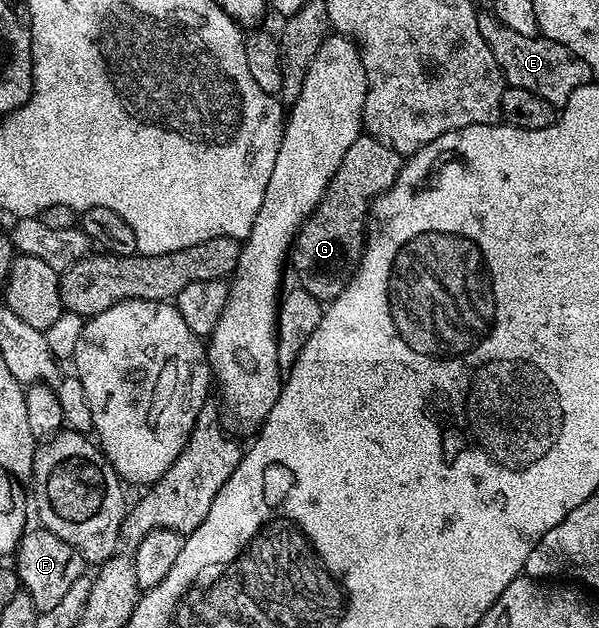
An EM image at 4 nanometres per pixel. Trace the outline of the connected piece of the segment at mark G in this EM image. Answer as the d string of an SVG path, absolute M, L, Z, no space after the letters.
M363 133L356 141L352 141L352 146L348 149L344 161L340 161L340 169L336 169L322 202L314 213L307 217L306 222L298 231L297 239L292 244L292 267L294 263L295 269L298 270L297 282L308 293L312 293L312 297L332 301L340 297L340 293L344 293L344 289L350 283L350 278L358 269L358 263L362 259L362 250L366 247L370 208L374 200L394 184L394 176L400 173L403 162L403 156L392 154L389 147L385 147L379 139L375 139L369 133Z

